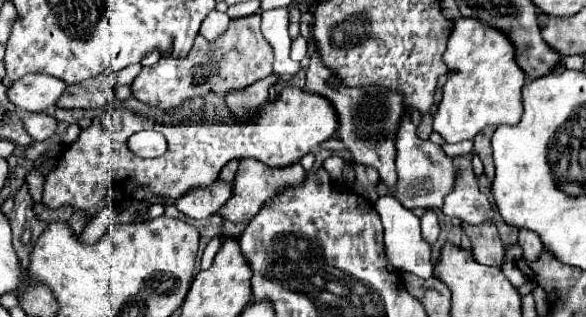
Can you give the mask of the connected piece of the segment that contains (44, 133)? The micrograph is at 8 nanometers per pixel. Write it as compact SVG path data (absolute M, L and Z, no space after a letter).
M25 113L23 115L23 123L27 133L35 139L35 141L47 141L49 137L53 137L55 129L57 129L57 119L47 115L47 113Z

